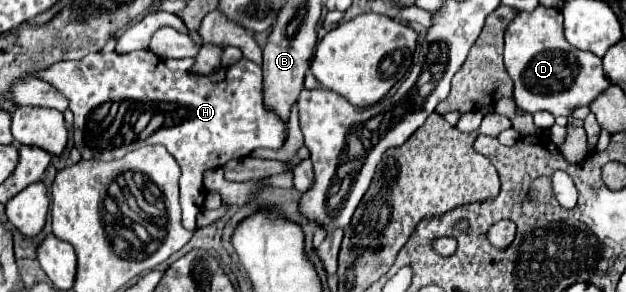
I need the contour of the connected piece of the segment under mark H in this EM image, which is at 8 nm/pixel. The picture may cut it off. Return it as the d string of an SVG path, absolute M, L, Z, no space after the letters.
M150 50L136 52L94 52L82 60L56 62L44 70L34 70L30 76L50 82L60 94L70 100L70 110L74 112L74 126L82 132L76 134L76 148L82 158L114 160L122 158L126 152L136 150L144 144L164 144L168 152L180 164L180 206L182 206L182 226L186 230L196 228L196 216L202 210L206 196L202 174L208 168L224 166L232 158L244 158L256 148L280 150L286 144L288 124L274 114L274 110L264 104L264 82L262 68L246 58L230 68L220 68L208 76L194 76L186 72L172 72L158 60Z

